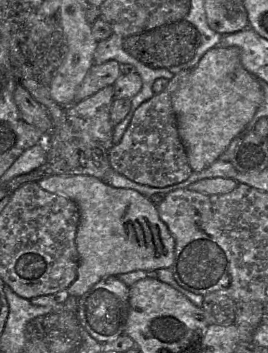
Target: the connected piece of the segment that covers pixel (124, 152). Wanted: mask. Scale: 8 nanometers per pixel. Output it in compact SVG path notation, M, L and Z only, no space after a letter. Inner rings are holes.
M190 70L174 74L166 88L143 102L134 112L121 140L108 150L111 168L129 180L154 188L163 188L183 182L193 170L179 137L172 94L188 77Z

